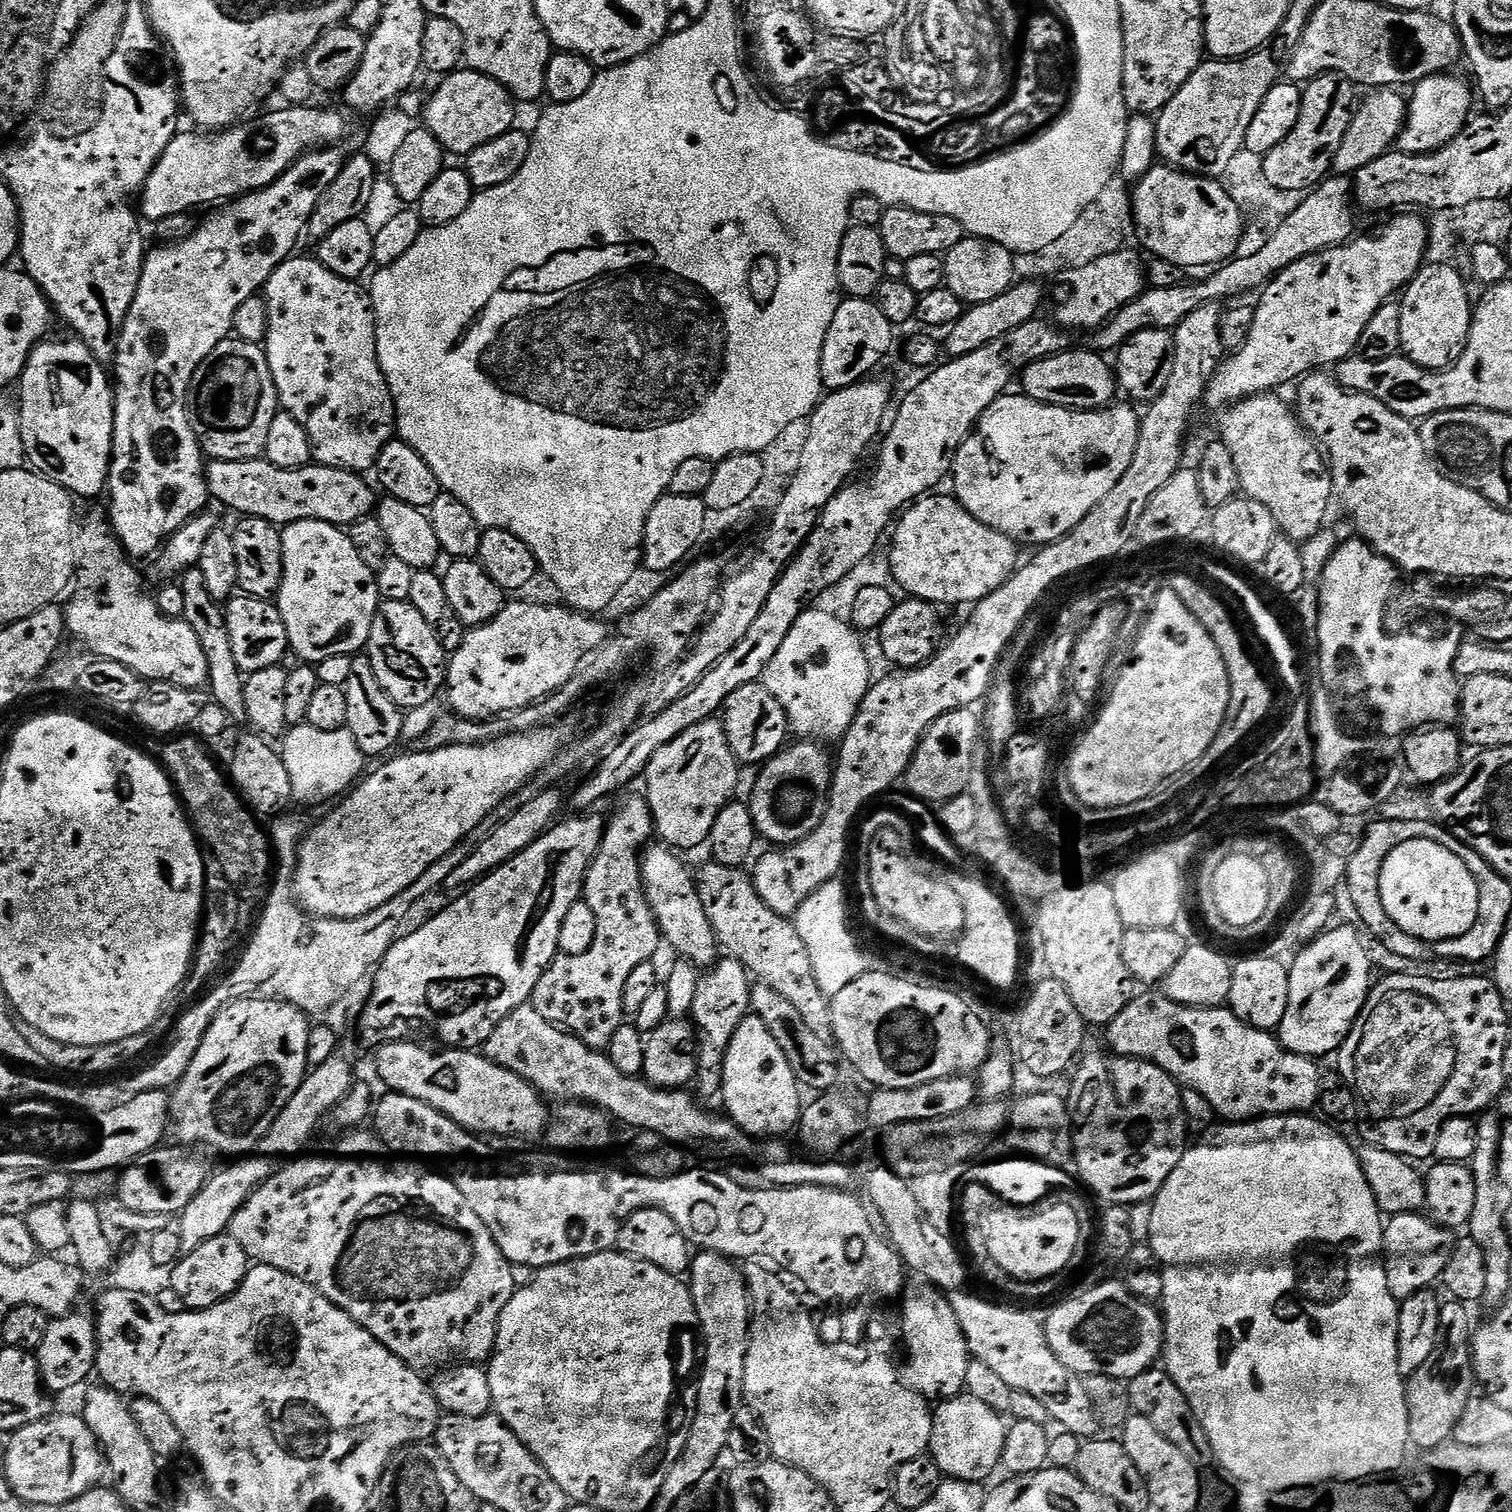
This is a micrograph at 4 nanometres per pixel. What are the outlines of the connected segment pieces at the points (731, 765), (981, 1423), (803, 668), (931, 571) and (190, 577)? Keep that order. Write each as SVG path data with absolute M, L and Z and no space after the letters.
M716 718L690 726L686 734L678 734L674 742L662 746L650 758L646 773L646 799L652 811L655 835L673 850L707 845L714 818L735 797L732 795L740 771L741 765L730 750L723 723Z
M967 1392L941 1401L933 1411L930 1454L943 1475L968 1483L986 1480L1003 1461L1008 1424L1005 1417Z
M805 610L798 622L794 622L790 634L786 634L786 642L778 646L778 654L774 654L774 658L766 666L762 683L766 690L770 690L770 694L774 694L774 698L778 698L778 702L782 702L782 710L786 710L791 731L800 735L797 737L836 742L848 732L862 698L868 693L874 680L872 668L868 665L868 656L859 639L861 637L847 619L839 620L828 612Z
M929 494L913 503L911 507L907 509L899 517L898 523L895 525L896 537L892 540L892 576L905 588L909 597L917 600L926 600L929 604L937 606L943 606L943 604L968 604L967 606L976 605L982 598L986 598L986 594L990 594L994 590L998 590L1004 584L1008 583L1008 580L1012 576L1012 573L1016 571L1018 567L1018 559L1016 560L1016 551L1018 551L1018 545L1016 541L1011 540L1006 534L1002 534L998 530L994 530L990 526L986 526L982 522L978 522L978 518L971 516L963 506L960 505L959 500L955 495L948 494L948 496L936 496L940 494Z
M199 567L190 568L184 573L182 587L186 598L182 619L190 626L190 630L198 634L202 650L205 651L211 697L216 704L226 710L233 721L245 721L244 674L237 665L231 649L229 627L226 626L224 617L225 609L217 600L210 598L210 590L206 590L206 578L202 578Z

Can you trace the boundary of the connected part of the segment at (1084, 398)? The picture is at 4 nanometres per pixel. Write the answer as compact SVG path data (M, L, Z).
M1069 350L1036 360L1022 373L1023 395L1031 400L1040 400L1043 404L1056 404L1060 408L1075 408L1082 412L1094 412L1098 408L1109 407L1118 396L1118 381L1114 368L1103 361L1101 353L1095 350L1087 351Z

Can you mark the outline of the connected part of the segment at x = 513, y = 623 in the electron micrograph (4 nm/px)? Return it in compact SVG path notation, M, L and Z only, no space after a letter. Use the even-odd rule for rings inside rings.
M527 598L516 599L520 600L514 601L513 604L512 601L505 603L503 610L490 622L469 627L467 631L465 631L464 641L458 646L456 652L451 653L450 659L447 661L446 696L448 692L448 700L452 703L452 706L450 706L451 711L459 717L470 720L482 720L488 719L492 715L502 714L504 711L512 711L515 714L519 713L521 711L520 708L526 707L527 704L537 703L536 705L539 705L541 702L547 700L549 696L559 692L561 688L565 688L565 686L572 681L573 676L580 671L585 661L587 661L597 650L603 649L600 647L603 646L604 639L608 636L608 628L600 621L600 618L597 618L595 615L575 611L560 602L537 603Z

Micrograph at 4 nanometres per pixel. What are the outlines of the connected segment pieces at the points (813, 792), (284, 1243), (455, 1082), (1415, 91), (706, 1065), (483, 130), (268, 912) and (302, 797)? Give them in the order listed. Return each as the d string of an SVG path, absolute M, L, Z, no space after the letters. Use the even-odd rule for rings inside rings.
M796 742L776 753L759 769L756 789L752 792L750 807L756 831L769 840L772 846L787 846L818 830L828 809L828 795L832 789L834 760L823 743Z
M352 1130L347 1133L349 1136L342 1137L336 1144L336 1153L333 1156L305 1155L303 1158L285 1163L288 1165L281 1172L280 1169L273 1171L234 1214L232 1221L228 1223L228 1232L238 1242L238 1246L246 1250L249 1261L274 1266L294 1278L302 1278L302 1282L314 1286L318 1294L330 1298L334 1306L346 1310L346 1314L350 1314L350 1318L354 1318L358 1326L370 1330L372 1337L382 1342L382 1346L386 1346L390 1354L394 1354L403 1364L408 1364L411 1368L444 1370L449 1366L483 1365L491 1361L492 1354L496 1350L500 1315L502 1310L506 1310L506 1302L510 1302L517 1289L512 1273L513 1264L502 1254L502 1250L498 1250L498 1242L494 1242L490 1230L486 1230L486 1225L482 1223L482 1218L474 1214L466 1198L462 1198L462 1190L458 1190L458 1186L454 1186L454 1182L447 1175L439 1176L438 1173L423 1168L420 1165L423 1163L412 1158L393 1158L386 1154L385 1146L377 1135L368 1130L362 1131Z
M400 1040L397 1044L384 1044L380 1048L380 1053L376 1056L376 1072L380 1075L380 1080L385 1084L384 1088L391 1090L393 1092L401 1092L403 1095L409 1095L410 1098L418 1098L422 1102L426 1102L430 1106L434 1106L434 1110L438 1110L442 1114L446 1114L450 1117L456 1124L462 1125L464 1128L468 1129L469 1132L473 1134L485 1134L484 1132L489 1132L492 1136L536 1136L545 1131L548 1127L548 1122L550 1119L550 1108L543 1104L541 1093L537 1092L527 1080L523 1080L518 1074L514 1074L510 1070L506 1070L502 1066L498 1066L494 1062L490 1062L486 1059L483 1054L476 1050L440 1050L440 1052L435 1056L428 1048L423 1048L420 1044L407 1044L406 1041Z
M1456 74L1428 76L1411 89L1412 100L1410 96L1407 101L1408 115L1404 117L1404 129L1400 131L1399 151L1410 154L1437 152L1440 148L1447 146L1466 127L1473 115L1474 92L1470 84L1468 89L1466 81L1452 75Z
M731 958L717 959L716 963L701 975L690 1013L691 1023L696 1030L695 1083L700 1084L701 1097L712 1096L715 1092L717 1095L721 1091L726 1050L730 1046L730 1038L734 1038L734 1030L738 1030L738 1026L750 1014L753 983L747 966L740 960Z
M471 70L449 72L441 80L444 81L437 86L436 97L433 100L431 97L425 107L422 120L428 131L436 135L445 153L466 158L478 146L486 146L486 142L494 142L494 138L513 131L518 104L506 86Z
M281 815L275 821L277 824L270 828L270 844L278 861L278 871L263 901L264 913L256 924L256 933L248 940L248 949L245 950L244 957L233 966L232 973L212 993L209 991L203 999L196 1002L201 1004L196 1004L189 1010L189 1016L182 1026L183 1032L177 1036L174 1045L167 1050L161 1060L156 1060L149 1068L142 1069L129 1082L126 1090L128 1096L168 1090L178 1083L182 1074L189 1068L189 1062L192 1061L200 1039L208 1028L208 1021L225 1004L230 1004L234 1000L252 998L259 994L264 998L293 1004L305 1014L324 1012L327 1008L334 1007L364 975L367 977L380 963L380 959L401 935L405 927L404 919L411 914L412 907L419 900L426 899L435 888L443 889L450 874L454 874L454 870L458 870L458 866L466 862L474 847L471 839L461 840L455 850L434 862L430 870L426 870L426 874L418 878L418 882L406 886L402 894L394 894L394 898L390 898L386 906L378 906L378 910L370 910L370 914L362 914L353 920L313 918L300 907L294 895L293 884L296 853L300 841L309 831L310 824L300 816L288 815Z
M305 722L289 727L282 737L282 743L286 774L290 774L292 799L297 805L324 804L332 799L335 801L343 797L365 771L364 752L358 742L354 742L354 734L350 734L347 727L338 730L314 730L314 726Z

